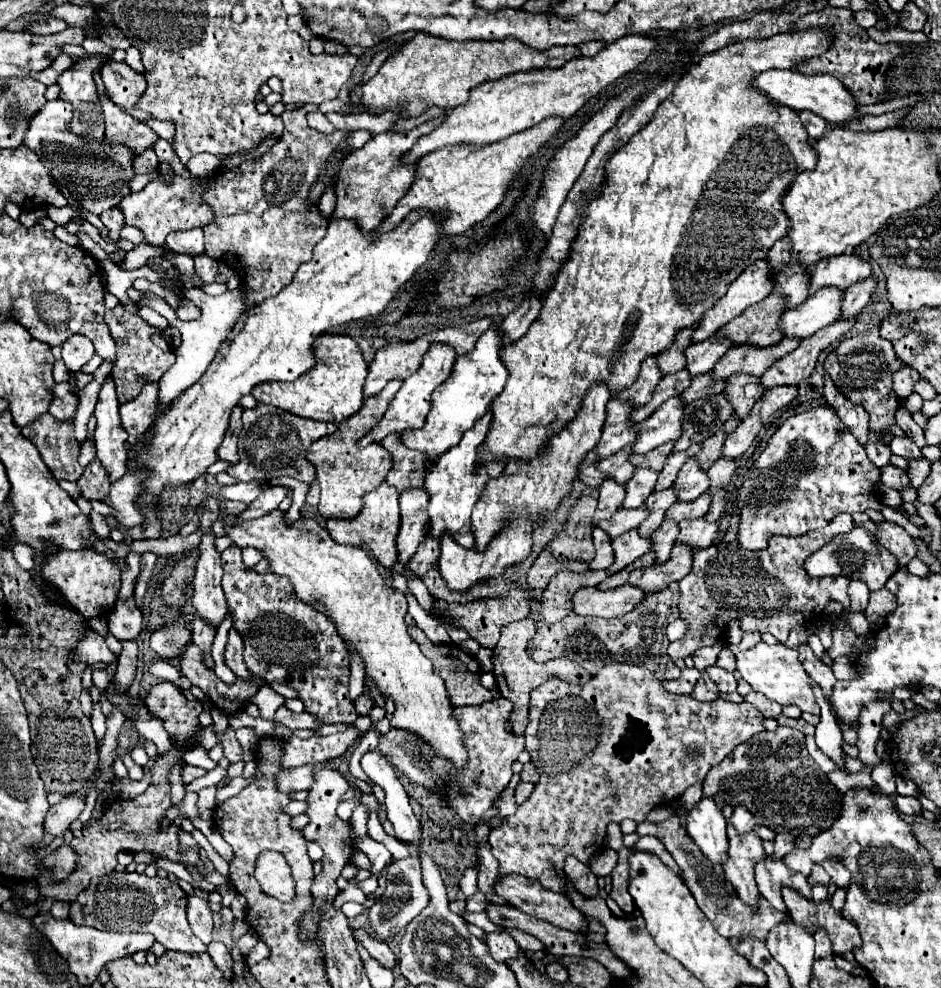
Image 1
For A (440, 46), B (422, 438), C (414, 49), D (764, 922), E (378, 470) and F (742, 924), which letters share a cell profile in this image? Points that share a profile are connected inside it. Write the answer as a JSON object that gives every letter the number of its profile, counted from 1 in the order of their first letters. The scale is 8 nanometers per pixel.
{"A":1,"B":2,"C":1,"D":3,"E":4,"F":3}

